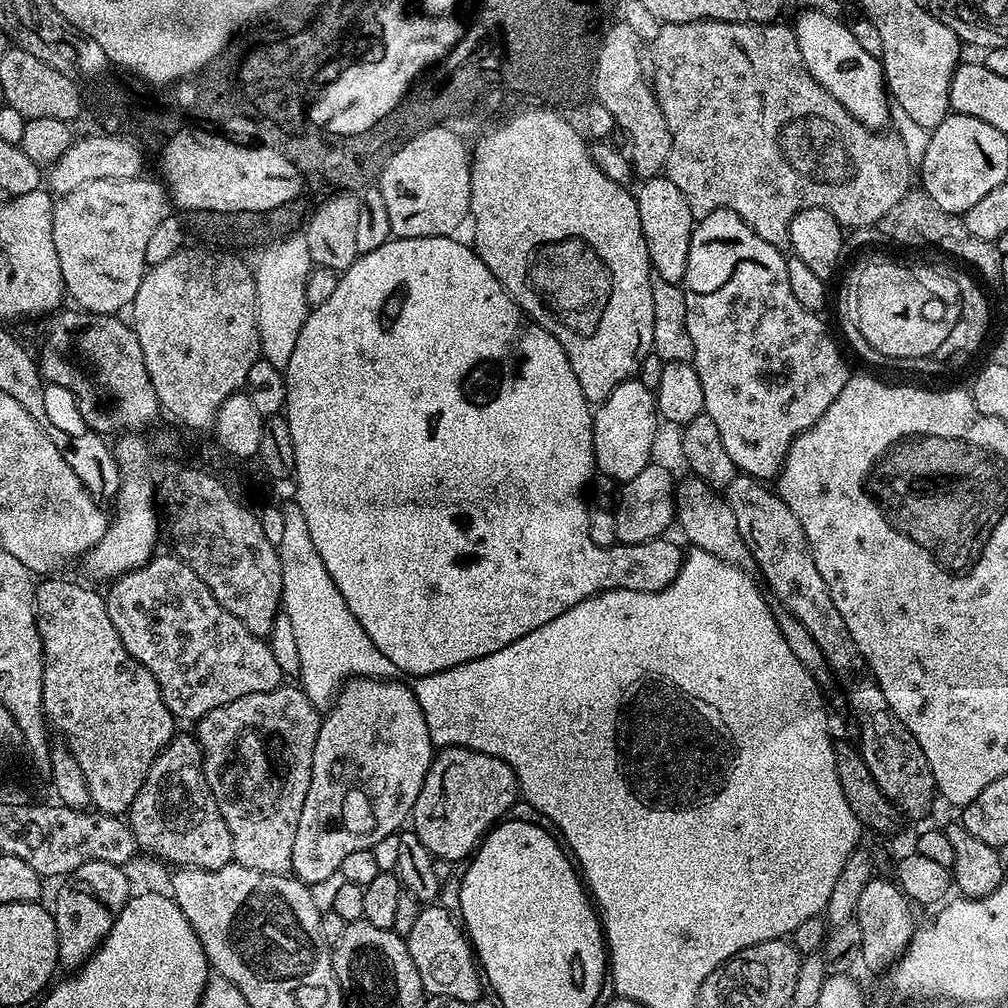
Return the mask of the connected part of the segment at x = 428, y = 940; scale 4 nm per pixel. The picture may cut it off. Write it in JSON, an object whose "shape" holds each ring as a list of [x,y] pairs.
{"shape":[[[439,903],[421,907],[410,934],[406,937],[410,958],[418,966],[425,993],[432,998],[447,998],[458,1002],[474,1002],[481,999],[482,972],[474,955],[474,949],[457,917],[447,912]]]}

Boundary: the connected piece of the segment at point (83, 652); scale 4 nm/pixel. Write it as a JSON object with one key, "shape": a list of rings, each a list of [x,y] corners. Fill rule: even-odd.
{"shape":[[[44,578],[36,584],[36,625],[40,631],[40,641],[44,647],[44,681],[42,682],[42,698],[44,699],[44,715],[47,723],[53,729],[56,728],[64,735],[67,752],[70,753],[82,768],[82,774],[89,788],[89,798],[99,811],[113,814],[127,813],[131,808],[154,758],[160,751],[171,742],[174,733],[177,731],[177,721],[170,714],[162,694],[158,690],[158,682],[154,682],[154,674],[146,670],[132,659],[132,656],[122,646],[122,638],[118,638],[118,630],[114,630],[114,622],[110,622],[110,614],[106,610],[106,602],[101,593],[96,593],[94,589],[87,588],[84,584],[75,584],[72,580],[56,580],[60,578]]]}

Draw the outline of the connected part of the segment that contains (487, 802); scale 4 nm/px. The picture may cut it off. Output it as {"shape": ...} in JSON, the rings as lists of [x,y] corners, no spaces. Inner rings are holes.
{"shape":[[[453,746],[441,748],[433,755],[422,790],[412,807],[410,828],[433,856],[460,862],[475,853],[485,833],[517,799],[516,775],[509,764],[488,752]]]}

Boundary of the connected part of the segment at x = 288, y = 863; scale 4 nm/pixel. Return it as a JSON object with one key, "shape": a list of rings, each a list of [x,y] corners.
{"shape":[[[281,686],[274,690],[266,690],[262,694],[246,694],[242,698],[234,698],[234,702],[226,702],[226,706],[218,706],[210,710],[195,725],[195,739],[200,741],[200,750],[204,757],[204,777],[218,802],[218,810],[222,810],[222,818],[226,818],[226,826],[230,826],[230,834],[234,842],[233,861],[250,870],[262,870],[270,874],[284,874],[292,867],[292,851],[294,850],[294,834],[298,834],[298,818],[302,818],[302,806],[306,802],[306,790],[310,790],[312,781],[312,763],[314,762],[314,742],[318,738],[318,730],[322,716],[310,702],[303,688]]]}

